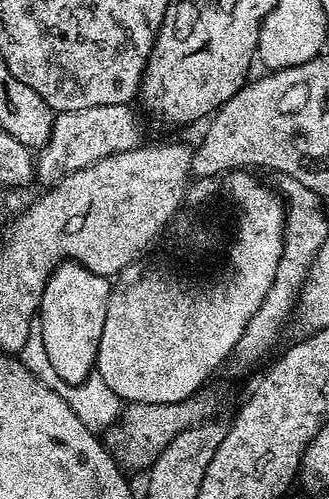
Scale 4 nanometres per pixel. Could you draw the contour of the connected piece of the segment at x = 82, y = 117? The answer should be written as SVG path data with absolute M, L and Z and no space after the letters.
M110 104L109 106L86 108L80 112L58 113L49 142L43 148L38 149L37 163L35 165L36 177L40 181L43 179L44 185L54 186L70 172L88 168L90 164L96 164L98 160L103 160L107 156L112 156L118 152L128 152L140 147L139 120L135 117L133 109L134 107L131 104Z

